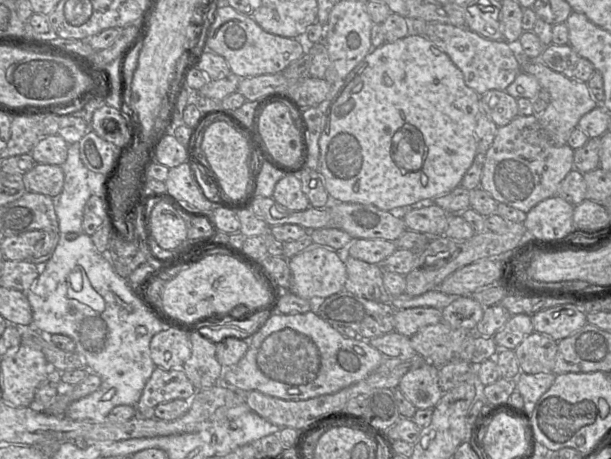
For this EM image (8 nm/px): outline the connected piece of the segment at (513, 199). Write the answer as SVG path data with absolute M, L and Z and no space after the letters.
M536 115L516 116L509 124L498 127L493 143L485 154L480 186L498 203L529 212L539 202L557 195L559 184L574 169L574 150L568 145L556 146L544 133Z

